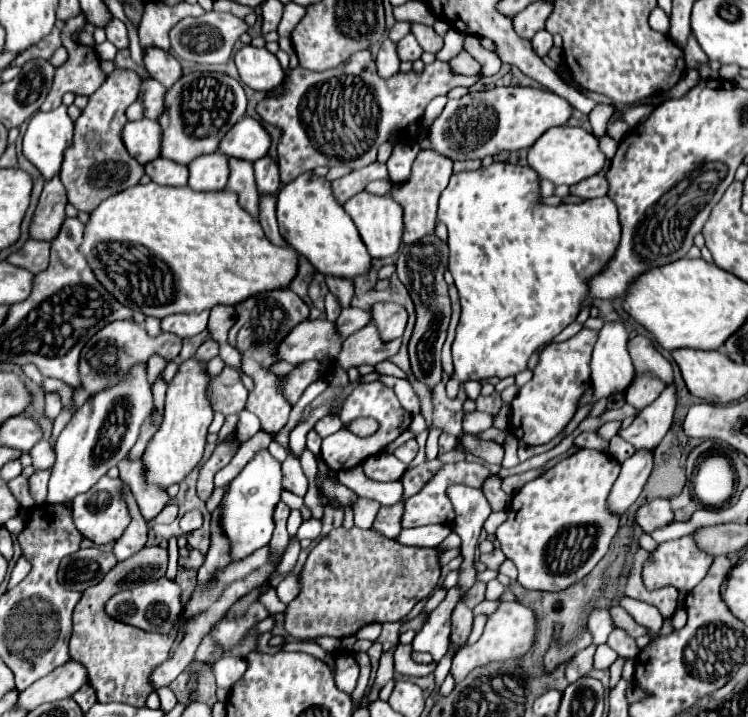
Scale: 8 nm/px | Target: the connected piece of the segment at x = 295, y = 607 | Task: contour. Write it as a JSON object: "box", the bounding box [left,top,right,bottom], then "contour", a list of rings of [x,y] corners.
{"box":[284,527,440,639],"contour":[[[374,527],[332,529],[310,551],[300,571],[300,593],[284,613],[286,633],[296,639],[324,635],[342,639],[374,621],[400,621],[438,585],[440,565],[436,551],[386,539]]]}

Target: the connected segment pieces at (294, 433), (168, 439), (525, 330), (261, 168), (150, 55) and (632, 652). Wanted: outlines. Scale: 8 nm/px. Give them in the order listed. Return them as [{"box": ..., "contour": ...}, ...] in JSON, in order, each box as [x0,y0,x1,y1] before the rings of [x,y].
[{"box":[290,405,328,459],"contour":[[[322,405],[322,407],[318,407],[310,417],[306,417],[300,425],[296,425],[292,431],[290,431],[290,447],[292,447],[292,451],[294,451],[294,455],[300,459],[302,457],[302,453],[306,451],[306,433],[314,427],[314,423],[320,419],[320,417],[324,417],[324,415],[328,415],[328,405]]]},{"box":[142,359,214,489],"contour":[[[196,359],[184,361],[180,365],[180,371],[176,373],[176,377],[168,383],[164,419],[162,419],[158,431],[152,435],[148,447],[142,455],[144,481],[148,485],[168,489],[170,485],[184,481],[186,475],[190,475],[192,469],[202,461],[208,427],[214,417],[210,401],[206,397],[206,385],[208,385],[206,367],[200,365]]]},{"box":[440,163,620,393],"contour":[[[492,163],[490,167],[480,167],[476,171],[466,171],[466,173],[458,173],[450,177],[448,187],[442,191],[440,195],[440,221],[448,227],[448,247],[450,247],[450,271],[456,283],[456,289],[460,293],[460,305],[462,305],[462,315],[460,315],[460,323],[456,327],[456,337],[452,343],[452,359],[454,359],[454,375],[448,381],[448,391],[452,393],[454,389],[458,389],[460,383],[468,381],[468,379],[488,379],[488,377],[508,377],[508,375],[516,375],[520,371],[526,369],[526,363],[530,359],[530,355],[542,345],[552,341],[566,325],[570,325],[576,317],[578,317],[578,309],[582,307],[582,303],[586,301],[586,295],[590,291],[588,281],[594,275],[600,275],[608,263],[614,259],[614,253],[618,249],[620,243],[620,223],[618,223],[618,209],[614,205],[614,201],[610,197],[598,197],[598,199],[590,199],[584,203],[570,203],[570,205],[544,205],[540,195],[540,177],[538,173],[528,167],[528,165],[512,165],[512,163]]]},{"box":[254,157,280,195],"contour":[[[262,157],[262,159],[254,161],[254,175],[256,175],[260,195],[272,195],[278,191],[280,171],[278,171],[276,161],[272,161],[270,157]]]},{"box":[144,49,182,89],"contour":[[[146,49],[144,65],[146,65],[150,77],[160,81],[166,89],[170,89],[182,77],[178,59],[172,53],[164,53],[160,49]]]},{"box":[608,629,636,659],"contour":[[[614,629],[608,637],[608,645],[626,659],[636,657],[636,643],[632,643],[632,637],[624,629]]]}]

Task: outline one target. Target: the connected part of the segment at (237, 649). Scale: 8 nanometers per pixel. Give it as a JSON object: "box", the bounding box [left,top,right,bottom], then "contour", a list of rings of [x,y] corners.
{"box":[196,601,270,663],"contour":[[[256,601],[252,607],[244,613],[244,617],[238,619],[220,619],[216,627],[202,639],[196,659],[202,663],[210,661],[212,655],[212,645],[214,641],[220,641],[226,649],[226,655],[238,655],[246,657],[250,651],[254,651],[256,645],[256,633],[248,633],[258,621],[266,619],[270,613]]]}

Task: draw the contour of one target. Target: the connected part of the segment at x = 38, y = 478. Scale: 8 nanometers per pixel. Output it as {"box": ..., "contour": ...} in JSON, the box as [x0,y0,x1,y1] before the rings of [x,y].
{"box":[28,469,52,503],"contour":[[[52,469],[34,471],[34,475],[28,479],[28,483],[30,483],[30,493],[32,493],[32,497],[34,497],[36,503],[44,503],[44,501],[46,501],[46,491],[48,491],[50,473],[52,473]]]}

